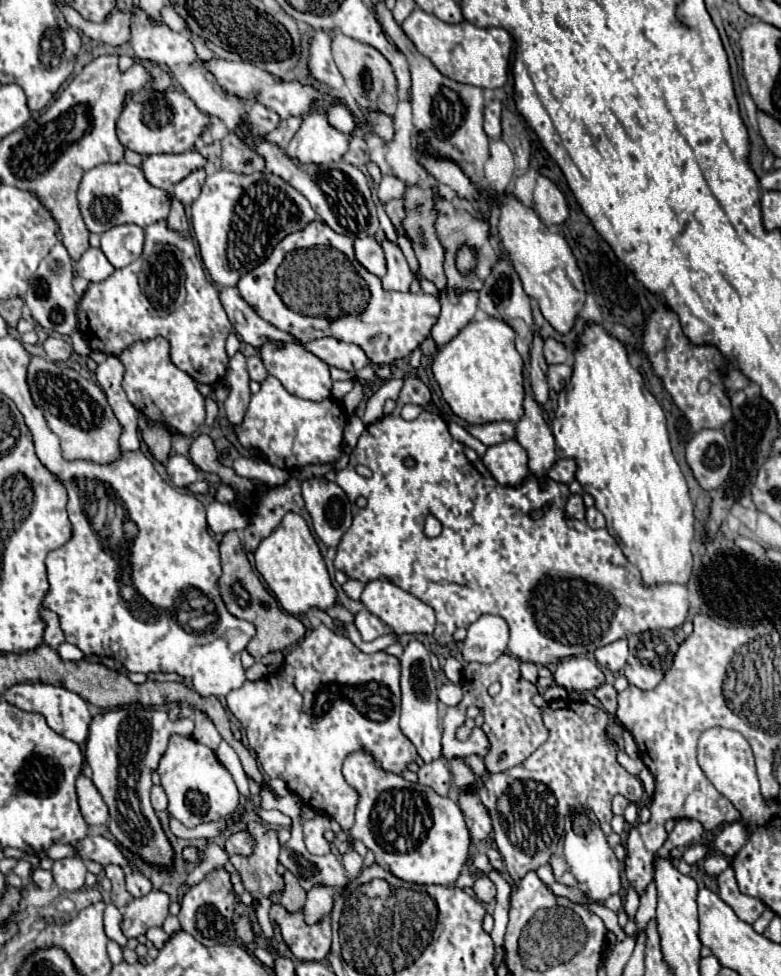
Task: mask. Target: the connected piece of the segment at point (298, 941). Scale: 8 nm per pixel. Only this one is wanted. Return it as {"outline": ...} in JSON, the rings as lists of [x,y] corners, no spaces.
{"outline":[[[273,904],[271,920],[279,922],[281,936],[297,960],[325,960],[331,948],[331,924],[323,920],[317,926],[307,926],[303,914],[289,914],[281,904]]]}

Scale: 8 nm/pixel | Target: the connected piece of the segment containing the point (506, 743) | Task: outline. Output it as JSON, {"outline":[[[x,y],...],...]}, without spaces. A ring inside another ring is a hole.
{"outline":[[[503,654],[501,658],[497,658],[493,664],[479,664],[479,662],[471,662],[467,664],[465,668],[465,674],[463,674],[463,696],[462,701],[456,707],[449,707],[449,710],[463,710],[466,719],[466,710],[471,704],[481,708],[483,710],[483,716],[485,716],[485,722],[483,722],[483,732],[487,734],[489,742],[491,742],[491,752],[489,756],[485,758],[485,766],[489,772],[503,772],[507,768],[513,768],[517,764],[521,764],[531,752],[535,752],[545,740],[547,740],[547,728],[543,726],[543,720],[541,720],[541,712],[539,708],[531,702],[531,696],[537,694],[537,688],[523,680],[523,676],[519,674],[519,664],[521,660],[515,658],[515,656],[509,656],[509,654]],[[493,682],[499,682],[501,684],[501,692],[497,696],[489,696],[489,686]]]}

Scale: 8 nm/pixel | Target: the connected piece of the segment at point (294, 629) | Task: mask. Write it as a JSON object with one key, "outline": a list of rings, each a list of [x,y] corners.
{"outline":[[[227,532],[223,536],[223,540],[219,542],[219,550],[221,550],[221,564],[223,564],[223,574],[219,578],[221,598],[227,606],[227,610],[235,618],[251,616],[251,618],[243,618],[243,620],[249,620],[257,628],[257,636],[249,642],[249,654],[255,660],[259,660],[259,658],[267,656],[269,652],[283,652],[283,650],[295,646],[305,636],[305,626],[295,616],[283,612],[277,604],[275,596],[269,596],[269,590],[265,590],[259,576],[251,568],[237,532]]]}

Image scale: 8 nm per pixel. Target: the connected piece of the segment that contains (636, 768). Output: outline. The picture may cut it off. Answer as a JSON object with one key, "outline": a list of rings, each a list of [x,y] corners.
{"outline":[[[623,750],[617,754],[617,760],[619,760],[619,764],[621,764],[629,774],[633,774],[633,776],[637,776],[637,774],[641,772],[641,768],[643,768],[643,762],[641,762],[641,760],[631,760]]]}

